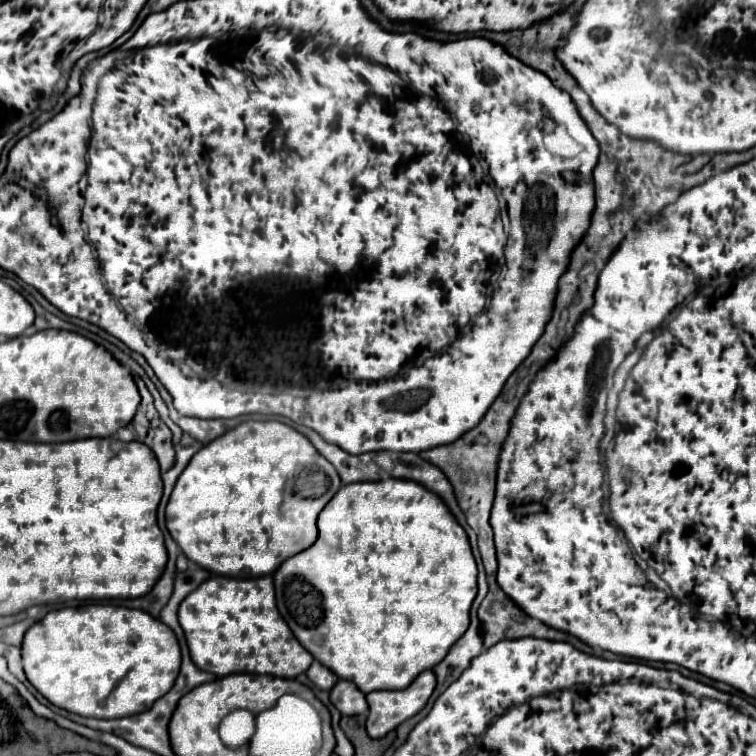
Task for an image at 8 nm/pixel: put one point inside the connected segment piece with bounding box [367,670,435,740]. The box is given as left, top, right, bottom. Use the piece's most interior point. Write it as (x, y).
(387, 709)

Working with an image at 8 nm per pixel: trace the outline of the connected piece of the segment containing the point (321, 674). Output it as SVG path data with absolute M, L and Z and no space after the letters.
M313 662L313 664L309 666L307 676L309 676L309 680L311 680L317 688L321 688L321 690L331 690L333 684L339 680L329 668L325 668L325 666L319 664L319 662Z

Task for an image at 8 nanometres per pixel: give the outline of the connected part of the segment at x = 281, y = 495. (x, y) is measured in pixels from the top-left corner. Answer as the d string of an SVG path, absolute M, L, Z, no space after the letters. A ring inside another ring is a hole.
M249 420L215 438L193 456L169 498L165 522L185 556L207 572L229 578L261 578L271 576L287 558L317 540L317 516L339 488L341 480L335 468L323 456L317 456L303 434L281 422Z

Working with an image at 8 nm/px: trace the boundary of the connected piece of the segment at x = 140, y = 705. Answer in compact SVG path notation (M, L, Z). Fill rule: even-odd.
M103 603L51 610L25 632L21 656L27 680L43 698L57 708L91 718L121 718L145 712L157 696L165 696L165 692L169 692L177 678L177 664L181 664L179 644L169 626L143 610Z

